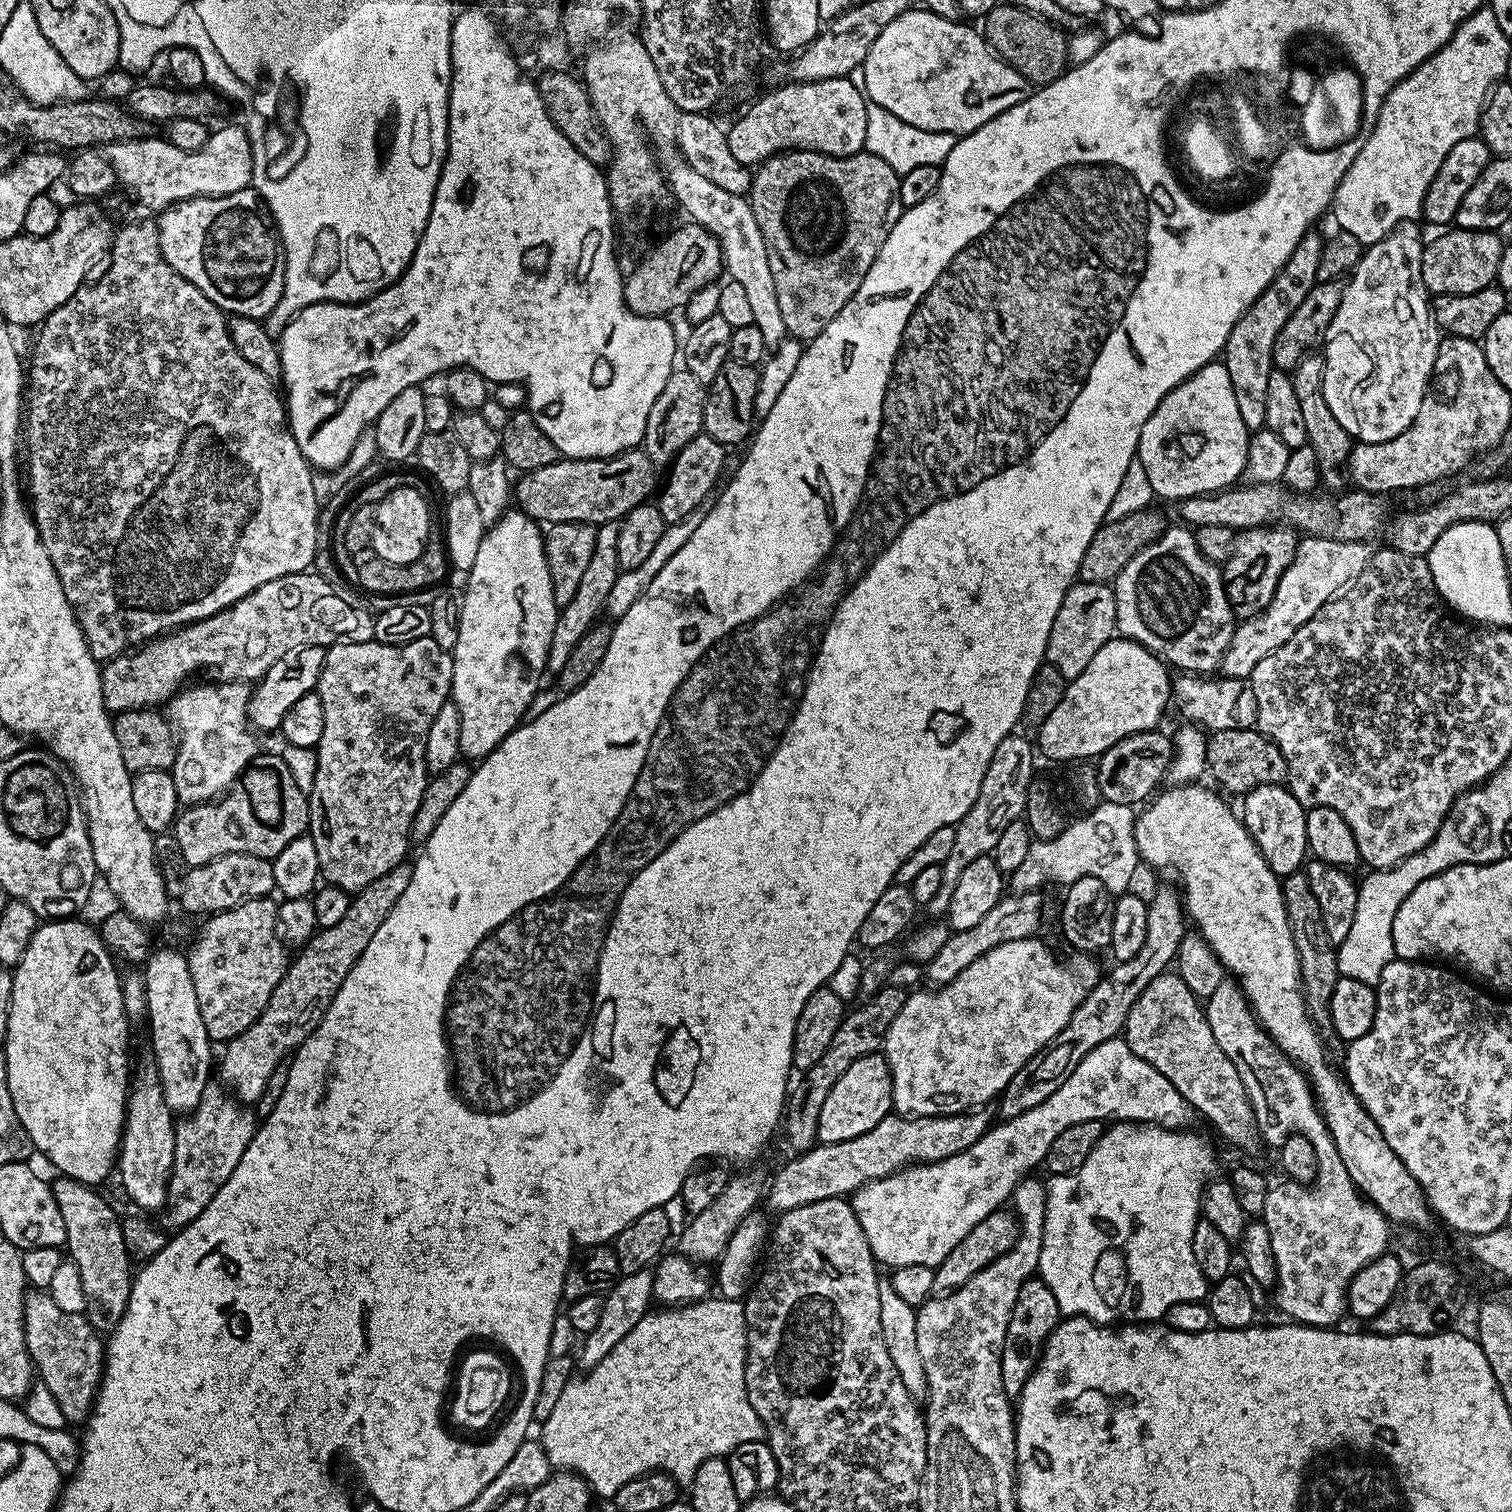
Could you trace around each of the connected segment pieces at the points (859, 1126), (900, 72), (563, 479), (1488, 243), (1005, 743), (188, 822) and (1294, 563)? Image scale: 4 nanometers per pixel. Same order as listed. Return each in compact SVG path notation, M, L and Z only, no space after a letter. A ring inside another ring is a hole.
M880 1052L866 1054L866 1058L850 1062L850 1070L846 1070L846 1074L834 1082L834 1090L826 1094L826 1102L818 1118L818 1141L833 1144L858 1138L858 1134L874 1130L874 1126L878 1126L878 1122L882 1122L882 1118L892 1111L892 1075L888 1059Z
M912 6L907 12L898 14L898 18L894 18L894 22L890 22L890 26L878 34L874 46L870 46L870 54L866 54L864 59L862 88L867 99L882 106L882 110L890 110L894 118L910 122L910 126L931 132L957 134L978 130L986 122L1010 110L1010 106L1018 106L1018 102L1027 100L1034 91L1034 85L1022 74L1018 74L1014 66L996 55L977 29L975 32L970 25L964 23L968 22L938 18L938 14L923 6Z
M632 449L630 451L621 452L617 456L608 457L606 459L567 459L561 458L554 463L551 463L550 466L539 467L538 470L530 471L523 473L519 478L519 482L515 483L514 486L514 498L520 502L518 504L519 509L531 517L532 520L535 520L540 524L557 524L558 522L578 522L582 521L584 524L611 524L615 523L624 518L624 516L630 512L634 508L634 506L638 506L640 504L645 503L652 495L655 493L655 490L658 486L658 480L656 484L656 476L654 474L656 472L656 466L652 464L649 460L649 456L643 452L643 449Z
M1457 227L1441 232L1444 233L1437 240L1429 239L1425 243L1422 254L1422 282L1428 287L1429 293L1433 297L1453 296L1454 294L1474 294L1474 290L1493 287L1496 284L1498 262L1502 259L1502 250L1505 245L1505 241L1500 240L1501 233L1496 230L1483 232L1482 230L1466 230Z
M1018 732L1008 735L995 748L994 756L990 760L986 774L983 775L982 785L979 786L974 806L955 825L952 851L941 865L942 883L930 902L924 906L925 911L932 915L929 917L940 918L947 915L955 883L958 882L962 871L966 870L966 866L970 866L970 862L974 862L975 858L991 855L1002 835L1002 830L1010 822L1023 817L1029 786L1036 774L1034 758L1036 759L1036 750L1033 743L1031 746Z
M257 755L254 761L256 768L267 768L272 771L278 788L278 806L282 808L280 814L284 814L274 826L274 840L266 842L266 816L262 810L256 808L256 798L252 794L252 788L248 784L248 776L256 774L256 768L249 766L239 776L232 787L223 796L203 804L193 804L185 807L177 815L174 825L174 835L177 838L180 857L188 866L202 866L214 858L222 858L222 854L258 854L262 858L272 860L295 836L301 835L308 819L308 797L305 792L298 790L298 786L291 776L290 770L284 766L283 755L264 756Z
M1304 536L1296 545L1295 558L1290 562L1290 566L1286 566L1278 582L1278 590L1274 590L1270 606L1266 606L1266 610L1262 610L1256 616L1237 623L1219 671L1228 678L1251 677L1254 666L1258 666L1262 658L1274 654L1278 646L1290 642L1297 630L1306 622L1310 622L1310 618L1314 618L1314 614L1318 614L1318 610L1322 610L1324 604L1335 600L1352 581L1358 579L1373 554L1373 549L1367 548L1368 546L1363 540L1327 540L1321 536Z

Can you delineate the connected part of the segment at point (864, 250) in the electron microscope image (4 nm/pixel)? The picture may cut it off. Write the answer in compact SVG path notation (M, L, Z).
M804 148L779 152L776 156L771 156L763 164L755 169L752 177L752 190L750 193L750 203L754 210L754 218L758 218L758 230L762 230L762 238L766 242L766 258L770 258L770 271L774 273L774 290L778 294L778 307L782 309L782 322L786 322L788 336L801 342L807 342L818 338L834 318L854 298L858 286L862 286L862 278L874 266L874 258L878 258L878 250L882 250L882 242L894 230L898 222L900 213L904 211L904 203L900 201L900 176L893 168L886 166L882 158L870 154L867 150L856 152L852 156L827 156L821 152L807 152Z

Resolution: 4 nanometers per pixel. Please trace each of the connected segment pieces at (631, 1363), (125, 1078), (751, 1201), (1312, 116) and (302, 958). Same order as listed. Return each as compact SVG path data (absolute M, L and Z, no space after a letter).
M709 1298L707 1300L697 1300L694 1304L683 1306L668 1306L663 1310L649 1311L648 1315L606 1354L600 1362L583 1373L584 1377L573 1378L562 1390L558 1402L551 1412L550 1418L542 1421L544 1428L538 1433L538 1439L542 1447L546 1450L546 1458L550 1461L553 1469L567 1470L577 1473L588 1483L589 1489L597 1497L615 1497L618 1489L626 1482L630 1482L636 1476L644 1476L648 1472L665 1472L676 1479L677 1485L691 1485L694 1474L698 1474L698 1466L715 1456L727 1457L729 1452L734 1450L734 1446L742 1446L742 1442L754 1442L765 1439L764 1424L754 1414L754 1406L750 1406L750 1398L746 1394L746 1354L748 1353L748 1327L744 1317L744 1306L738 1300L725 1300L723 1298Z
M65 918L62 920L48 920L41 923L36 929L34 938L30 938L30 946L26 946L26 954L22 954L20 963L16 965L12 974L12 1001L10 1002L10 1026L8 1027L8 1033L6 1034L6 1042L2 1045L2 1054L6 1058L6 1070L8 1071L8 1081L10 1082L10 1098L14 1098L14 1110L18 1114L18 1122L22 1122L22 1126L26 1126L26 1134L30 1134L30 1142L33 1149L37 1153L40 1152L57 1168L61 1177L68 1177L72 1180L76 1180L79 1183L100 1186L100 1183L107 1178L108 1175L113 1175L114 1169L118 1164L118 1157L120 1154L120 1138L124 1135L124 1114L128 1107L128 1089L130 1087L130 1064L128 1068L128 1027L130 1027L130 1021L126 1010L122 1006L122 990L120 989L122 983L121 973L116 973L117 961L114 959L111 952L104 944L104 940L100 937L99 931L95 927L92 928L88 924L83 924L80 918Z
M740 1172L737 1176L736 1173L729 1175L726 1190L722 1190L722 1194L718 1194L718 1199L711 1206L706 1206L706 1210L702 1210L702 1214L692 1216L689 1224L681 1230L679 1255L695 1260L701 1266L711 1265L711 1260L712 1263L719 1261L720 1257L724 1255L734 1230L738 1230L740 1223L748 1216L753 1215L755 1208L752 1207L759 1198L761 1201L762 1189L765 1184L766 1180L763 1180L756 1172Z
M1314 68L1306 76L1306 80L1298 85L1298 92L1300 92L1300 112L1298 111L1300 135L1306 136L1314 146L1320 146L1320 152L1324 154L1334 152L1334 148L1338 148L1340 138L1348 136L1352 130L1360 129L1360 119L1364 114L1364 100L1366 100L1364 90L1366 90L1366 85L1360 70L1336 72L1332 68Z
M405 862L394 866L394 870L382 874L382 878L374 878L374 882L370 882L370 886L366 886L361 892L352 896L350 910L346 910L346 915L335 926L320 928L316 935L312 936L307 944L297 951L300 953L297 956L295 953L291 957L282 982L278 982L278 986L274 986L274 994L270 994L270 1002L266 1002L266 1010L262 1010L262 1014L258 1014L254 1026L242 1030L242 1034L238 1034L233 1040L227 1041L223 1045L224 1057L221 1060L219 1057L218 1072L221 1072L225 1080L223 1083L234 1093L235 1099L241 1102L257 1101L266 1089L266 1082L269 1081L270 1074L277 1069L278 1064L287 1061L300 1047L302 1041L320 1025L320 1019L326 1014L330 1002L334 1002L342 982L346 982L346 974L350 974L350 970L358 962L358 958L362 958L362 950L366 950L366 946L370 946L370 938L374 938L378 926L382 926L382 922L386 922L386 914L390 914L390 910L394 910L394 902L398 902L398 898L402 898L402 893L406 890L406 886L410 886L411 873L412 864Z

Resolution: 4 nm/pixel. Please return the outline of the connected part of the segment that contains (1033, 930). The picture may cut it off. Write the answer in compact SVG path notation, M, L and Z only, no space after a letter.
M1033 890L1005 895L996 903L994 910L990 910L986 918L982 918L982 922L970 926L970 930L952 932L942 946L942 950L938 950L938 954L934 954L934 958L927 961L926 980L928 976L929 982L932 983L929 985L948 984L954 978L958 978L958 974L962 974L962 970L966 970L970 962L982 958L986 950L994 950L994 946L1002 946L1002 942L1018 942L1022 938L1036 936L1040 928L1040 907L1044 904L1040 894L1039 891Z

